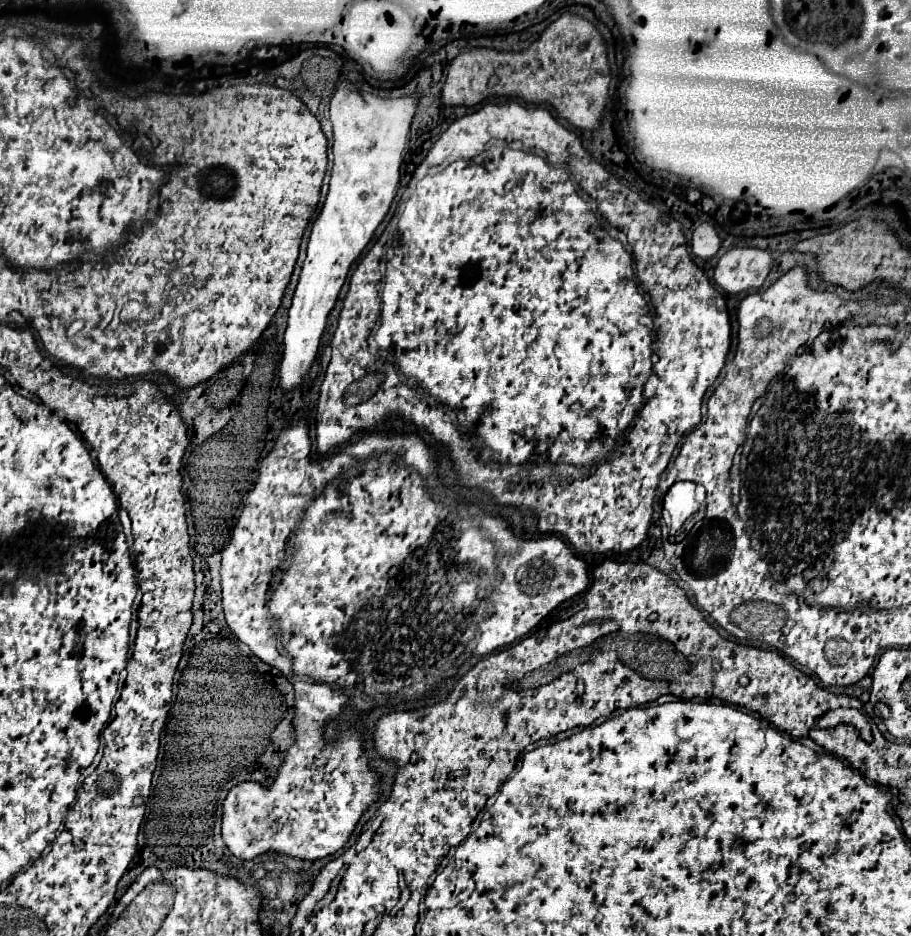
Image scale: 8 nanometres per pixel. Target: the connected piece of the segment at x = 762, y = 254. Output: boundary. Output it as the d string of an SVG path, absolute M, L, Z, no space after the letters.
M735 246L714 268L713 280L725 292L737 294L763 286L773 266L773 252L751 246Z

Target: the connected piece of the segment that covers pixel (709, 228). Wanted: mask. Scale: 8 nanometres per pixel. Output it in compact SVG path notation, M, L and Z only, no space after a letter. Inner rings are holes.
M703 222L701 226L695 228L693 232L693 240L691 240L691 248L693 248L693 254L703 258L703 260L709 260L711 256L717 254L721 246L721 240L717 236L717 230L711 222Z

